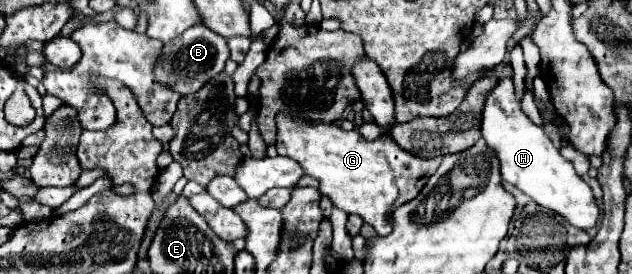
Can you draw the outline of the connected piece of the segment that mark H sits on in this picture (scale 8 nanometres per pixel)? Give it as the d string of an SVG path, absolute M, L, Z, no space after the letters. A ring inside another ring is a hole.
M506 77L488 91L484 99L480 131L488 149L494 151L500 161L500 175L504 181L518 187L542 207L560 213L578 229L590 229L596 225L600 211L596 207L592 189L576 175L572 163L560 155L558 147L544 133L544 129L532 123L532 119L520 109L512 79Z

